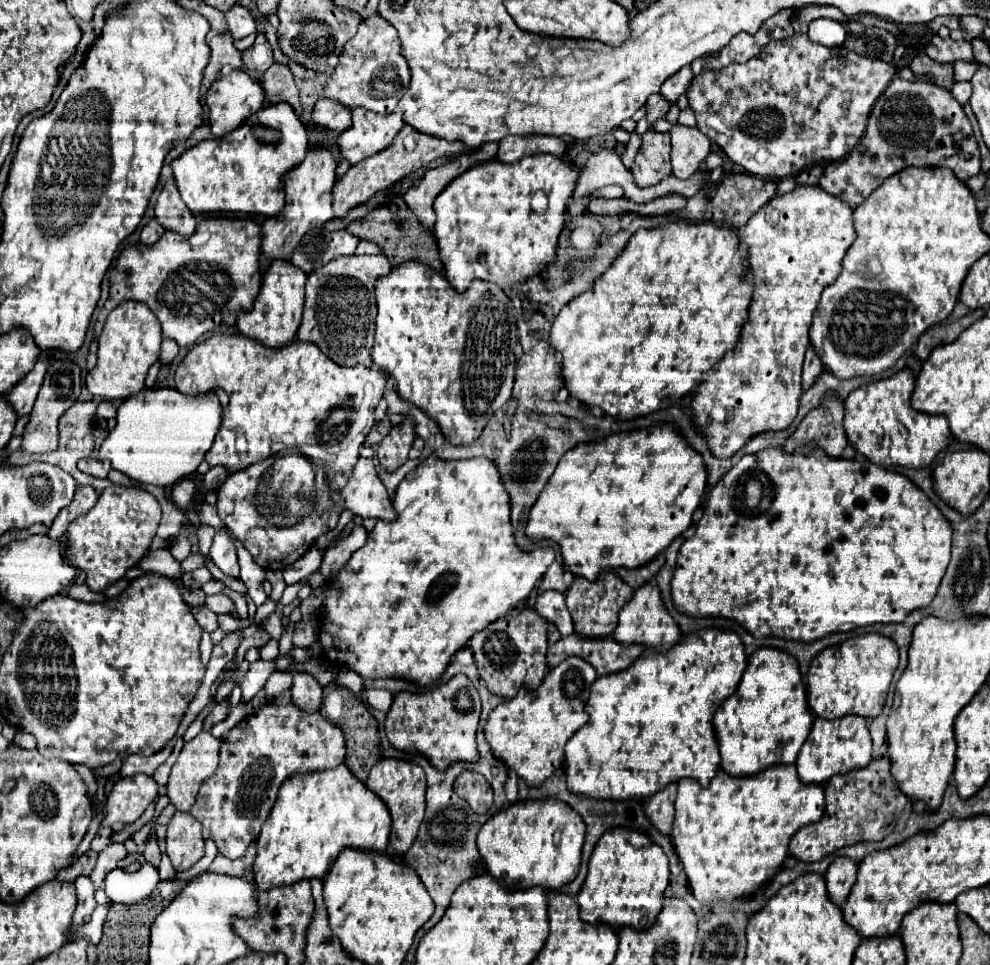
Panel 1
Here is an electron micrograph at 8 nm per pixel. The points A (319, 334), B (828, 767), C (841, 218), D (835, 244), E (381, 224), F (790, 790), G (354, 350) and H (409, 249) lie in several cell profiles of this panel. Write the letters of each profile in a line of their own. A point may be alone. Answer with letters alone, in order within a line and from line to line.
A G
B
C D
E H
F

